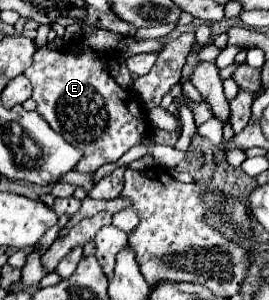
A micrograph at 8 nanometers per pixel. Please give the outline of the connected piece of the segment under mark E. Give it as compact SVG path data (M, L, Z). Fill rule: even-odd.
M93 27L89 33L83 35L83 39L77 45L77 51L53 51L53 49L37 49L33 63L29 69L25 69L25 77L33 85L33 99L37 101L37 113L71 143L73 147L79 147L83 151L83 159L75 165L75 171L79 173L95 173L101 165L105 163L115 163L125 151L129 151L133 145L141 145L141 141L149 133L149 119L141 107L141 119L133 117L129 111L129 101L131 101L131 91L123 89L109 73L109 63L107 55L101 52L115 54L116 43L123 39L123 35Z

